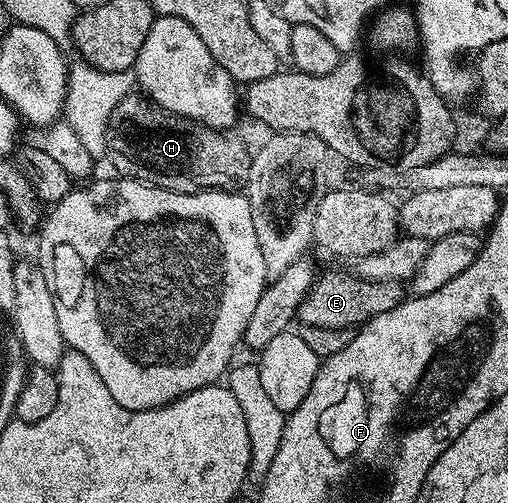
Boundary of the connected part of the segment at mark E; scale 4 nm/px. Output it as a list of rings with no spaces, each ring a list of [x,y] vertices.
[[[327,272],[311,285],[311,292],[305,296],[297,317],[302,326],[325,326],[326,328],[355,328],[368,324],[377,314],[393,310],[405,299],[405,288],[394,280],[369,282],[347,272]]]

